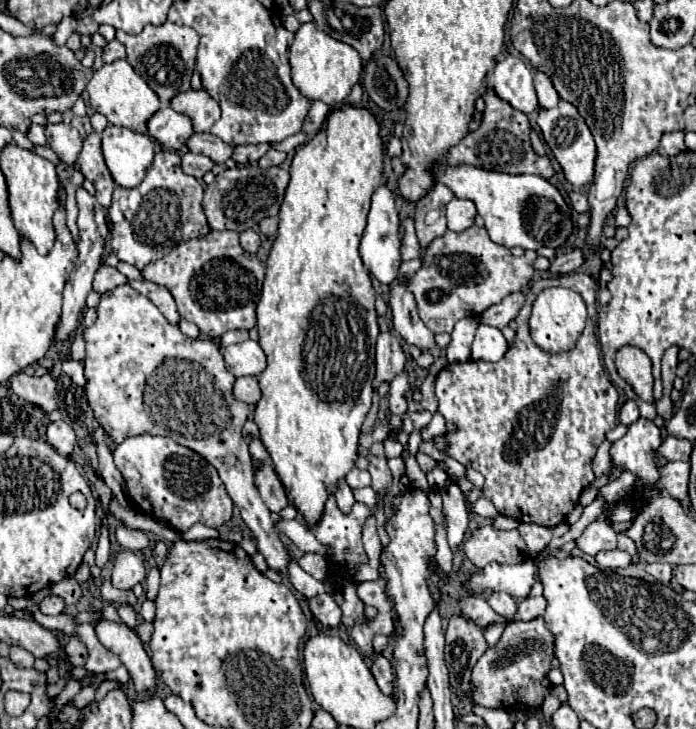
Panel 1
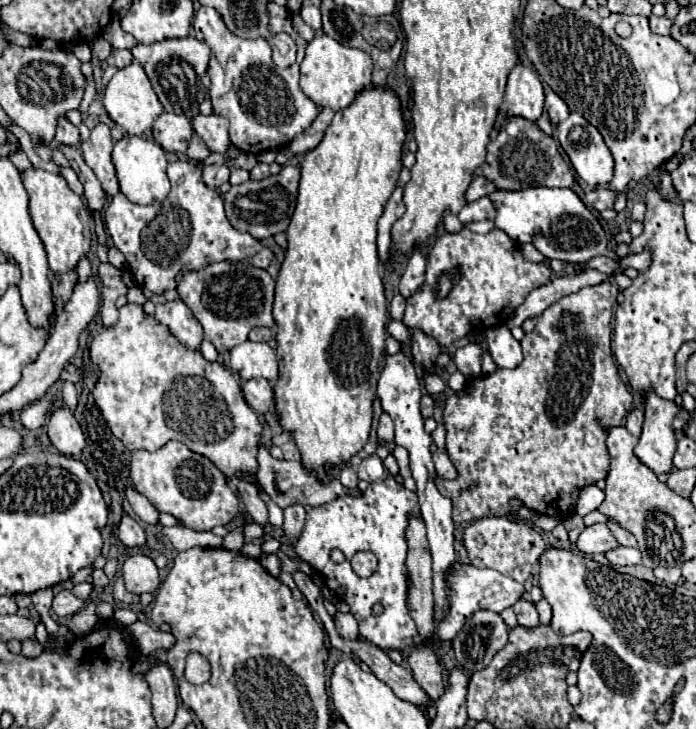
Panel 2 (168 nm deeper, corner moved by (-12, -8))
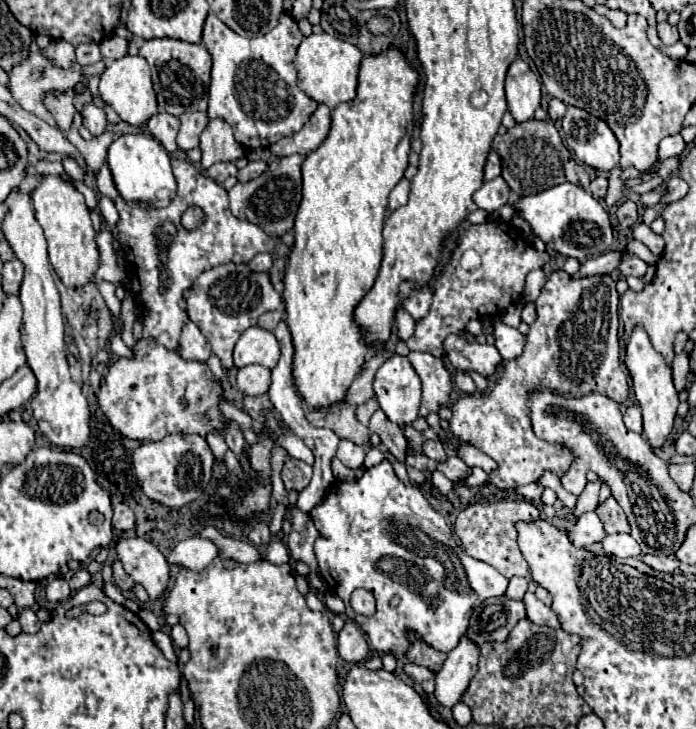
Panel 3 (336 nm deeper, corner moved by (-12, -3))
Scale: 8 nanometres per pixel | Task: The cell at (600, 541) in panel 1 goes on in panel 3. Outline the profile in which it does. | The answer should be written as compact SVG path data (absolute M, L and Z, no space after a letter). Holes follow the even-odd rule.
M586 512L586 514L582 514L582 516L576 520L576 524L574 524L572 532L570 532L570 540L572 540L572 544L578 546L578 548L586 548L586 546L590 546L590 544L602 542L604 536L606 536L606 532L604 532L602 522L600 522L600 518L598 518L596 512Z

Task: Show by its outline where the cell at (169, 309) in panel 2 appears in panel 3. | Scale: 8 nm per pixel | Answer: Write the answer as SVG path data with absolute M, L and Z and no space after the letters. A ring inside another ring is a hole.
M192 320L184 322L184 330L180 334L180 354L186 360L200 360L200 362L206 362L210 356L208 340L204 338L204 334L200 334L200 328Z

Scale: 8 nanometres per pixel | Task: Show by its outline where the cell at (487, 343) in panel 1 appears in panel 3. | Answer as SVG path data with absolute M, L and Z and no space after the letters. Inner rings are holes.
M502 320L494 322L492 334L496 338L496 348L504 360L514 360L524 352L524 336L516 328L504 324Z

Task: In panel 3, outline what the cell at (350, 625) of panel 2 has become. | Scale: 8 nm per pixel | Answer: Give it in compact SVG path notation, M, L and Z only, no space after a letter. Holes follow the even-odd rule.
M346 620L344 628L338 632L338 654L352 664L364 662L364 658L368 654L366 638L364 638L360 626L352 620Z

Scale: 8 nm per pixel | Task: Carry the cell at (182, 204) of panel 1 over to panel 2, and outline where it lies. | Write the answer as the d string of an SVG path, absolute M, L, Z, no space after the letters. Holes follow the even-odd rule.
M174 161L168 165L168 177L172 191L164 203L142 207L118 193L104 211L106 229L114 247L124 253L134 281L156 295L176 289L180 275L186 271L202 271L220 261L244 261L262 249L258 239L230 225L224 215L222 195L216 189L208 189L202 181L200 163Z

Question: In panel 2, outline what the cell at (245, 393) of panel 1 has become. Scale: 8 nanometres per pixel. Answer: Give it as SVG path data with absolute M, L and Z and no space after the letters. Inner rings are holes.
M248 379L242 383L242 393L246 403L256 411L256 413L266 413L272 403L272 387L266 379Z

